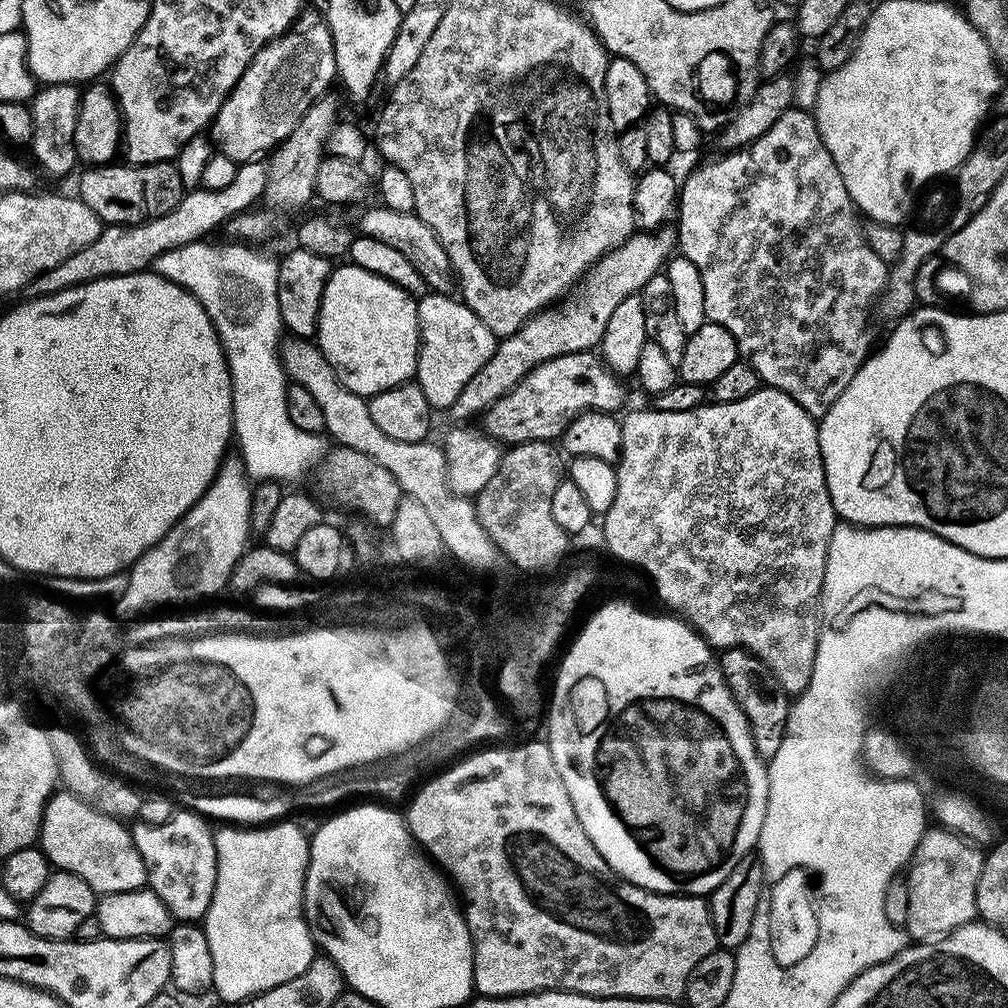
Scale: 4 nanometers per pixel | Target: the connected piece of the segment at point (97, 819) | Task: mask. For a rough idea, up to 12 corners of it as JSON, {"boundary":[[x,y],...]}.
{"boundary":[[73,792],[44,808],[38,847],[97,894],[138,890],[131,831]]}

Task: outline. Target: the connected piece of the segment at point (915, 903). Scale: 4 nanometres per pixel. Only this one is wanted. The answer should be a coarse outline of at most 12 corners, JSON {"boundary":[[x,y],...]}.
{"boundary":[[939,826],[906,868],[906,929],[943,938],[978,916],[985,853]]}

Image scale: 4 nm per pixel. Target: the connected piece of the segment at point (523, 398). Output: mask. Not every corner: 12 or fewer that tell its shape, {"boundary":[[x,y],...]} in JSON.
{"boundary":[[595,351],[536,364],[482,413],[511,446],[624,404]]}

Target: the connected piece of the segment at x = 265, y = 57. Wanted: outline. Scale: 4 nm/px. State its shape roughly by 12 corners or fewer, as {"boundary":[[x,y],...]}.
{"boundary":[[301,11],[254,54],[214,121],[237,162],[271,153],[336,79]]}

